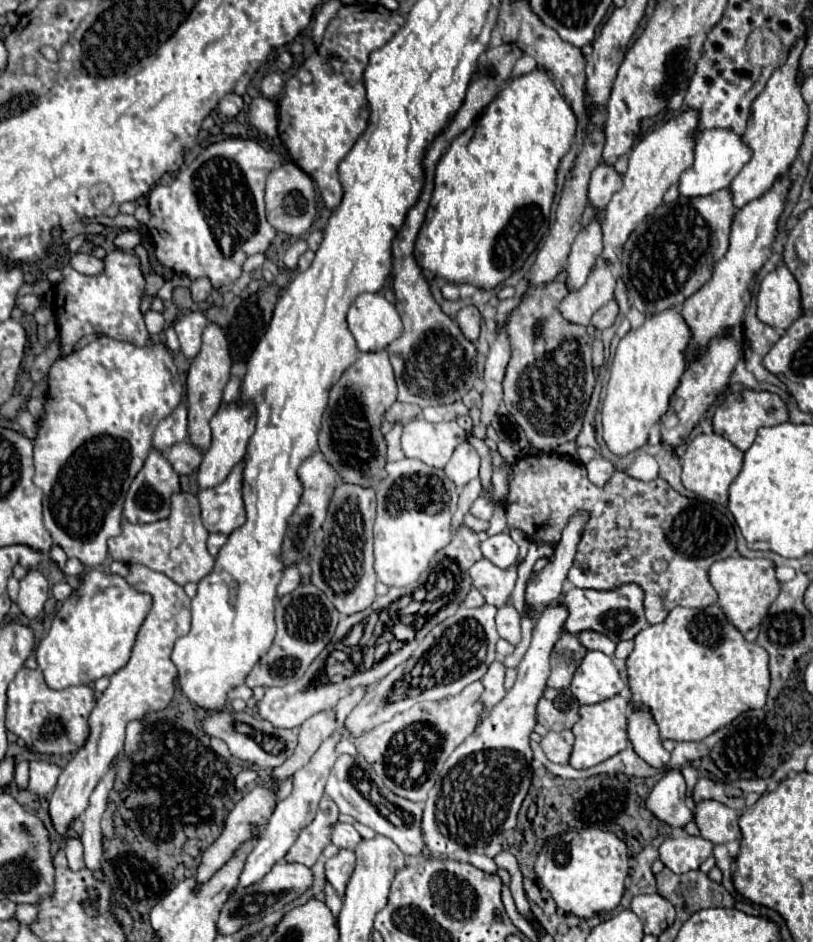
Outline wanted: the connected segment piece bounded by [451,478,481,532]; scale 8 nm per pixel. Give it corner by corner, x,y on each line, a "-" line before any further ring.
475,478
475,480
471,480
465,488
461,488
461,492
459,492
459,506
457,506
457,512
453,514
453,532
457,532
459,530
459,526
463,524
463,516
469,512
469,506
471,506
471,502
475,500
475,498
479,498
481,496
481,482
479,482
479,478

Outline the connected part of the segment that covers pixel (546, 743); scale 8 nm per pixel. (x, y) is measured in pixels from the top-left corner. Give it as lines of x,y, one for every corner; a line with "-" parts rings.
571,730
547,732
547,736
541,738
541,748
551,762
567,764
571,748
573,748
573,740
575,740
575,736

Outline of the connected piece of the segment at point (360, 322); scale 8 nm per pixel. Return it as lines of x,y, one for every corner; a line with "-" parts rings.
381,292
359,294
347,312
347,324
361,352
389,346
403,330
395,306

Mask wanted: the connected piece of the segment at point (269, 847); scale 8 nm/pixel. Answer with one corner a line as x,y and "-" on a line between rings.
337,730
331,738
327,738
327,740
321,744
321,748
313,754
313,758
309,760
309,764
303,766
303,768
299,768
299,770
289,778
289,780
293,782
293,792
291,792
285,800
281,800
281,802
277,804
275,812
271,814
265,830
263,830
261,836
259,836
257,846
253,848
253,852
251,852
249,858
247,858
247,864
245,864
245,868
243,868
243,874
241,874
241,878
239,878
239,884
237,884
237,888
235,888
233,892
237,892
239,888
245,888
245,886
261,880
261,878
273,868
273,864
277,864
277,862
285,856
285,852
293,846
293,842
297,840
299,832
315,818
319,800
323,798
323,792
325,792
327,776
329,776
329,772
331,772
331,768
333,768
333,764
335,764
335,760
337,760
335,744
337,744
337,740
339,740
341,736
343,736
343,730

